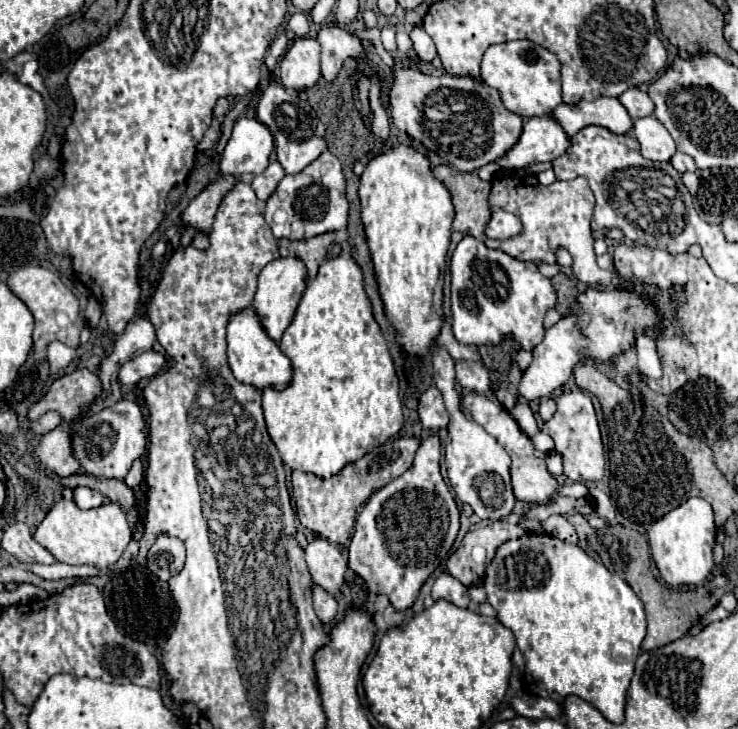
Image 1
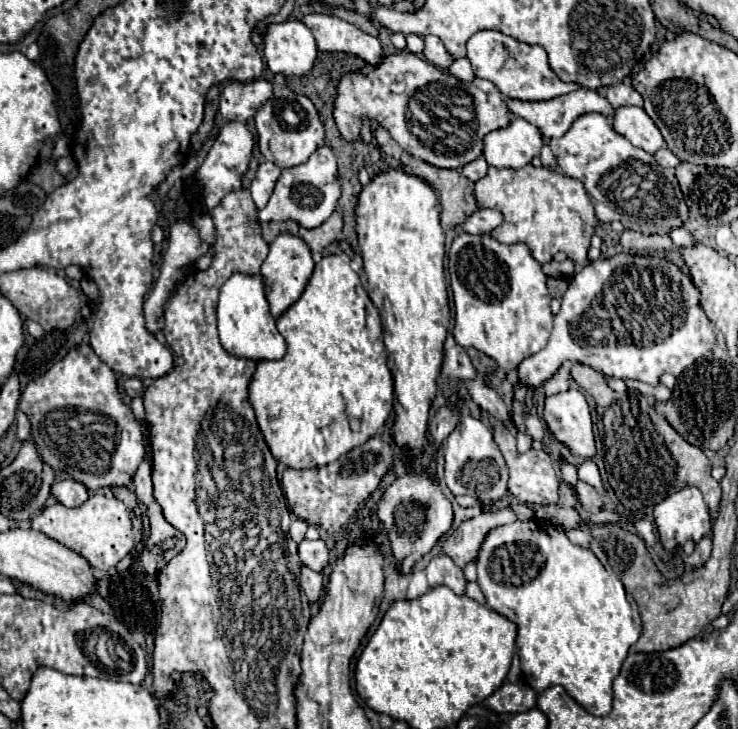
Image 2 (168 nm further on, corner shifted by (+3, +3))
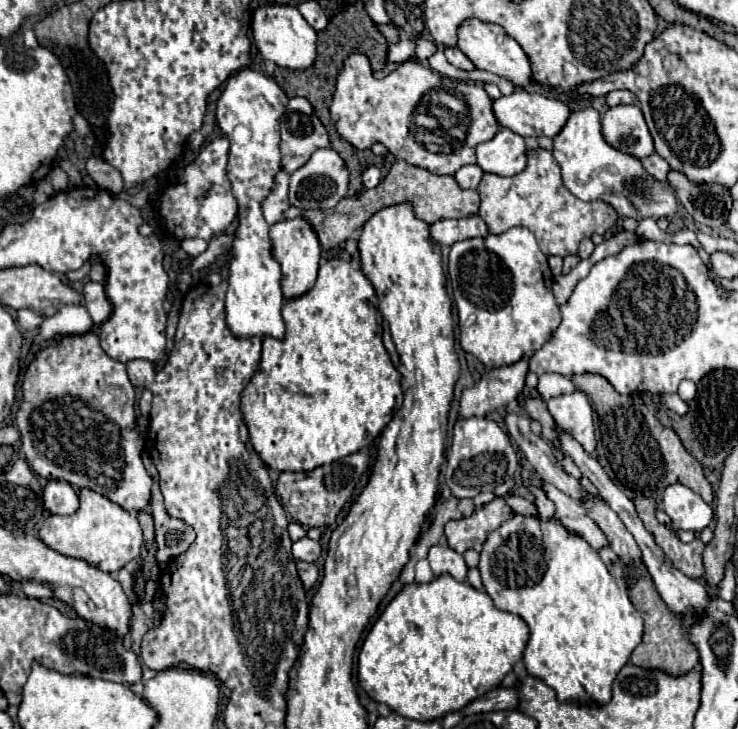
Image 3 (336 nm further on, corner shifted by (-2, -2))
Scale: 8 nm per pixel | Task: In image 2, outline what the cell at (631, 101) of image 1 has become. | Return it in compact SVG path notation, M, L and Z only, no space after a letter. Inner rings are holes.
M618 82L608 86L606 92L606 100L614 106L642 106L642 96L638 96L638 92L634 92L634 88L630 88L628 82Z

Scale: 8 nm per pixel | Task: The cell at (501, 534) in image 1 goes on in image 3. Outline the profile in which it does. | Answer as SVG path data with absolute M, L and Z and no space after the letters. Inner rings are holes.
M495 497L491 503L477 509L471 517L447 523L445 535L449 547L461 555L469 549L481 551L487 535L495 531L499 525L507 523L511 517L513 517L513 509L505 503L505 499Z

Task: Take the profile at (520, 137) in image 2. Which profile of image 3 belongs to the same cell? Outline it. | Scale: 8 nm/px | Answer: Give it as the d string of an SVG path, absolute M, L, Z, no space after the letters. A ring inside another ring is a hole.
M501 129L491 141L477 145L477 165L487 173L513 177L527 167L525 137Z

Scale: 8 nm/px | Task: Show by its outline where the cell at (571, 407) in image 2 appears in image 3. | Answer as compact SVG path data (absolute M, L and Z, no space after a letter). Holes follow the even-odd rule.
M575 391L569 395L559 395L547 401L549 413L555 423L575 437L587 453L596 449L595 427L593 424L593 409L583 391Z

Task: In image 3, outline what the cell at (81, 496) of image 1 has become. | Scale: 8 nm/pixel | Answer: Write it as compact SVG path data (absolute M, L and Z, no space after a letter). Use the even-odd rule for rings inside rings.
M49 481L43 491L45 507L57 515L71 515L79 509L79 493L67 481Z

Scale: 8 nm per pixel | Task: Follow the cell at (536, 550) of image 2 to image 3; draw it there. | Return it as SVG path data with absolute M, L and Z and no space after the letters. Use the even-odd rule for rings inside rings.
M515 515L495 529L481 551L479 573L487 595L499 611L519 615L531 631L523 663L527 675L545 681L557 691L559 701L579 705L607 705L611 685L643 639L643 617L635 611L626 589L619 589L599 553L579 535L567 531L559 521Z

